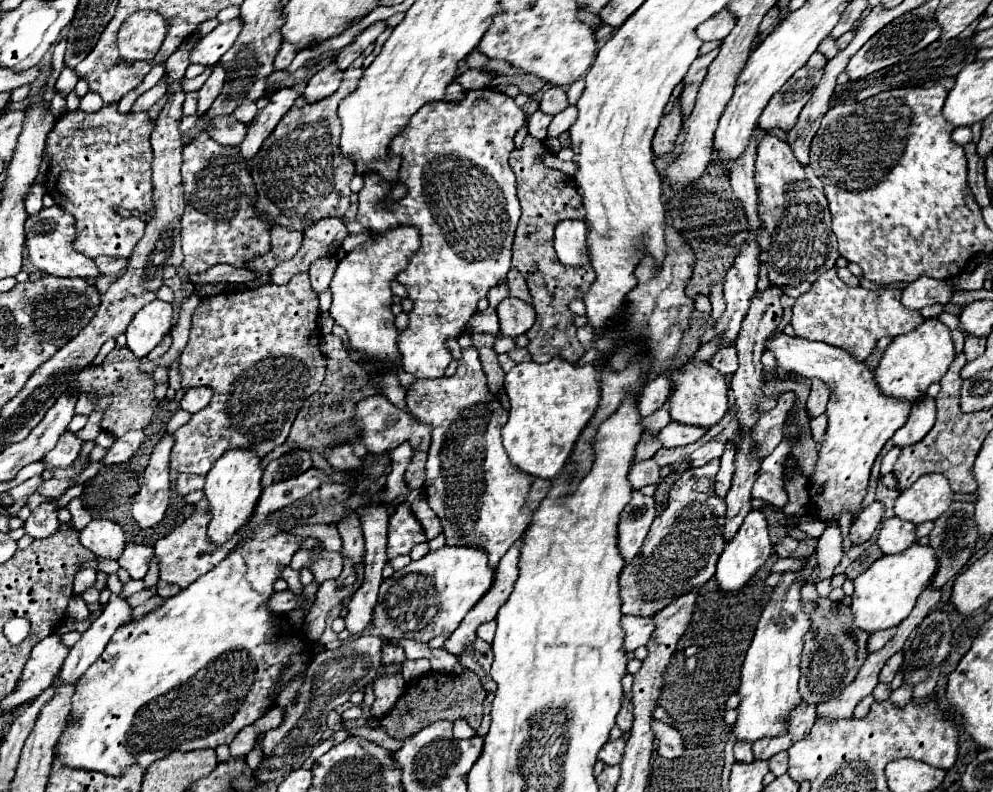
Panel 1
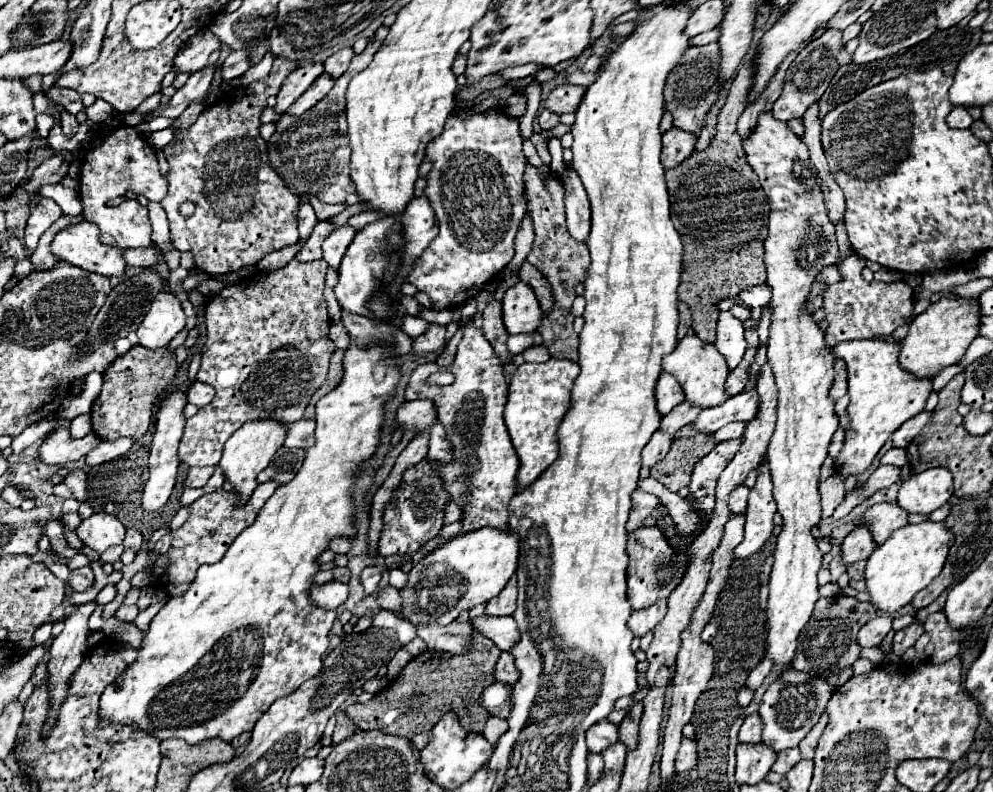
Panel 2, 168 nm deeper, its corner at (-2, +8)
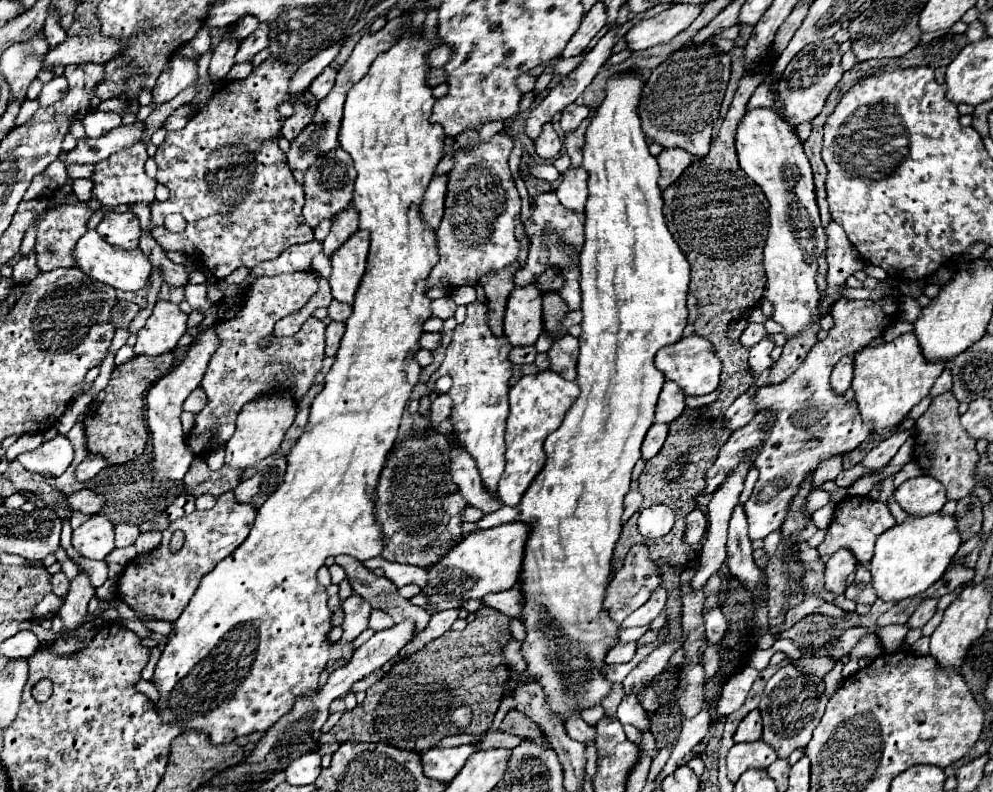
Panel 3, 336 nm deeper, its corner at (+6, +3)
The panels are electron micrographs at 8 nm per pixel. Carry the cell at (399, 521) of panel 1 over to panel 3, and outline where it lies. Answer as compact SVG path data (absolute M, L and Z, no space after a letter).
M432 431L428 437L416 435L404 439L400 447L394 453L390 453L376 487L376 521L382 529L382 541L384 541L384 549L380 553L382 559L418 565L418 567L430 567L448 551L444 549L444 543L462 535L460 513L468 503L466 499L460 497L456 485L450 479L448 449L452 443L456 443L456 439Z

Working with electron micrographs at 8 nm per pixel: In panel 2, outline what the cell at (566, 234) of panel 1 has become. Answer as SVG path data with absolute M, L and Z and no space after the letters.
M568 168L562 174L562 184L566 190L566 222L568 222L568 232L574 240L584 242L590 234L590 202L588 194L584 190L584 184L580 176Z

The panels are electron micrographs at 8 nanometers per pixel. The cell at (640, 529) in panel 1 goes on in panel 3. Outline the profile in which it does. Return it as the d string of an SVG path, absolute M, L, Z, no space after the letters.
M630 491L626 497L624 497L624 515L622 515L622 523L626 523L634 513L640 511L640 505L642 505L642 495L638 491Z

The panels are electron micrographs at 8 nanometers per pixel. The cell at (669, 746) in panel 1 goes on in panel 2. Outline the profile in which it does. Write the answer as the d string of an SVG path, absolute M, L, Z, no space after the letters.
M684 738L682 746L680 746L680 752L676 756L676 772L688 772L688 770L692 770L696 766L696 760L698 760L696 742Z

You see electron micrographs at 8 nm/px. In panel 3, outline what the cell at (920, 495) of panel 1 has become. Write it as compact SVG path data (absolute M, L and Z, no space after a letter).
M920 475L896 487L894 499L908 515L924 517L942 509L942 505L946 503L946 493L938 479L930 475Z

